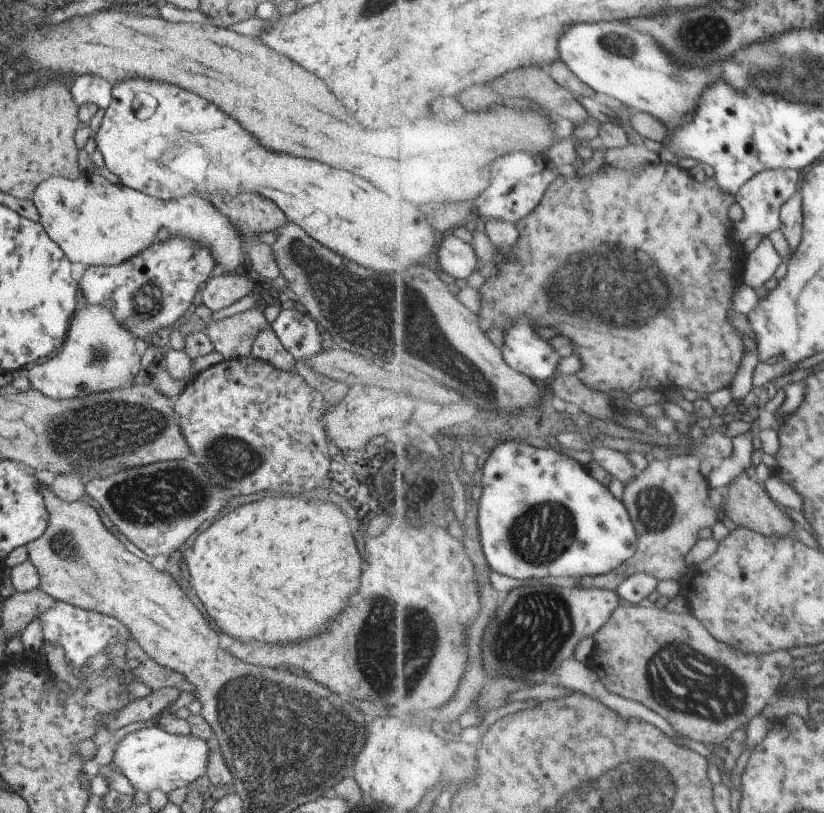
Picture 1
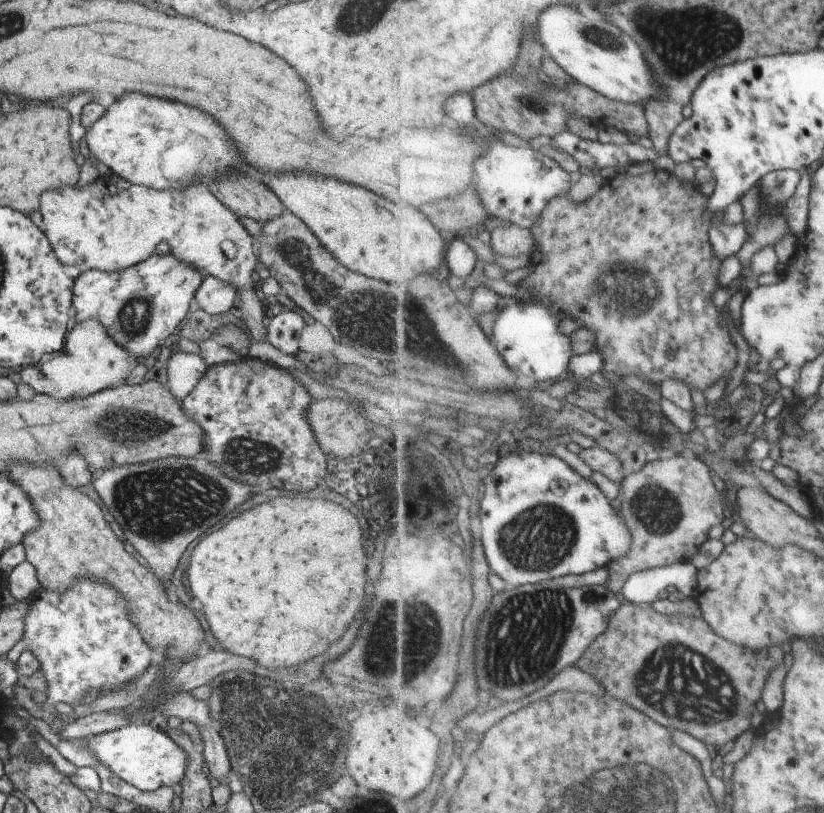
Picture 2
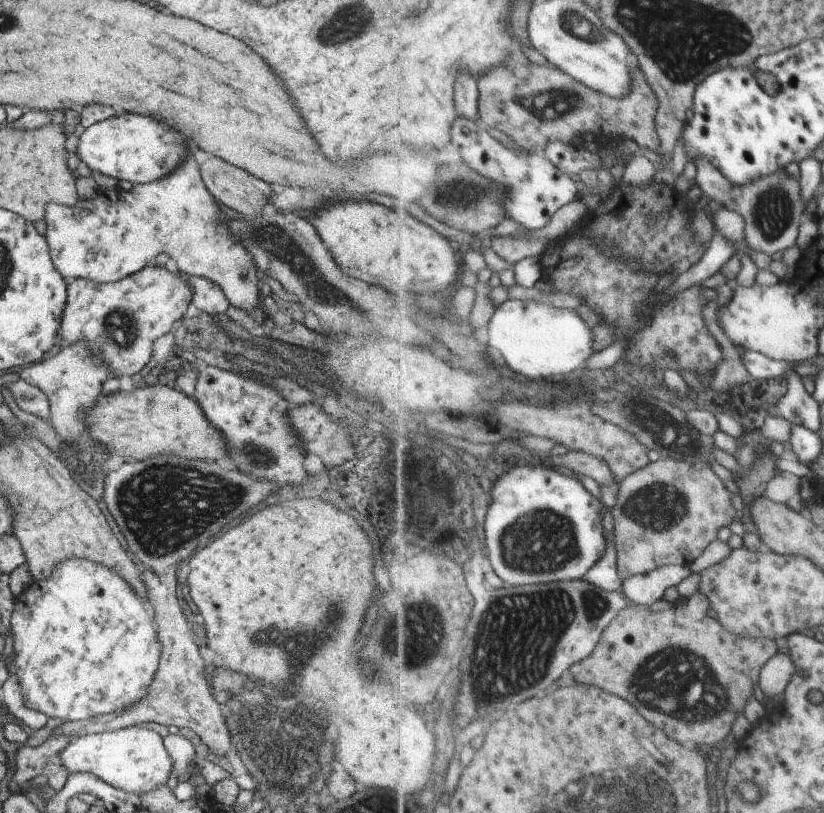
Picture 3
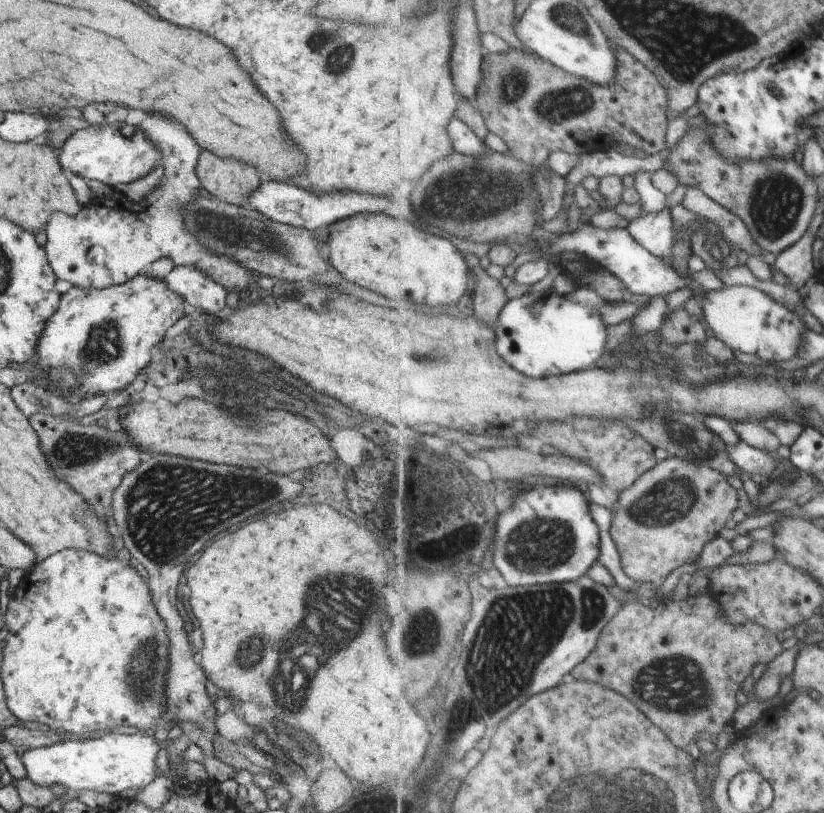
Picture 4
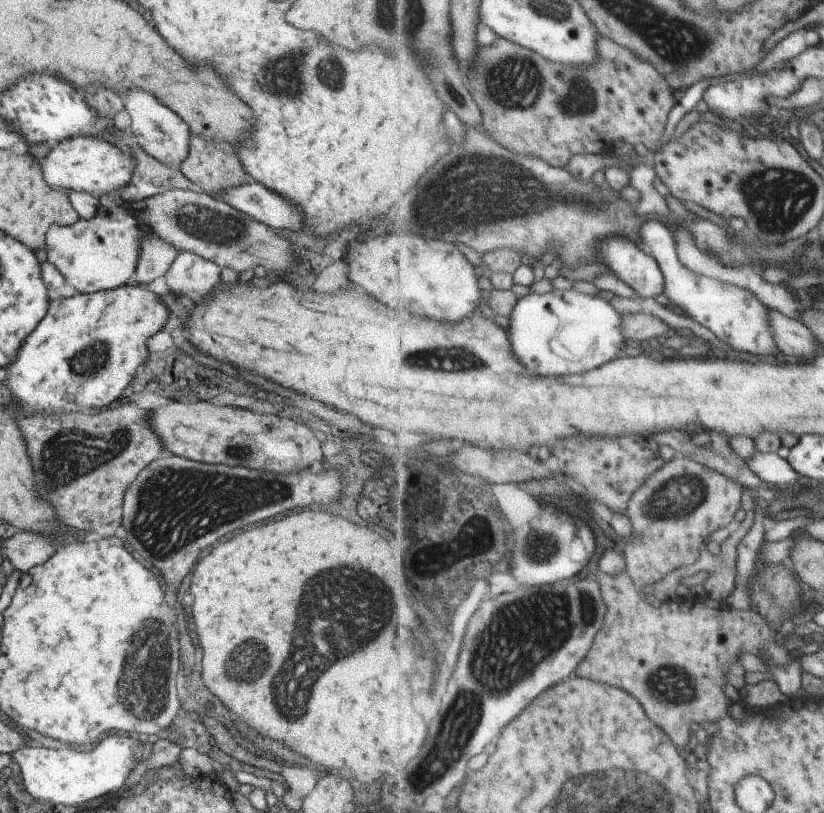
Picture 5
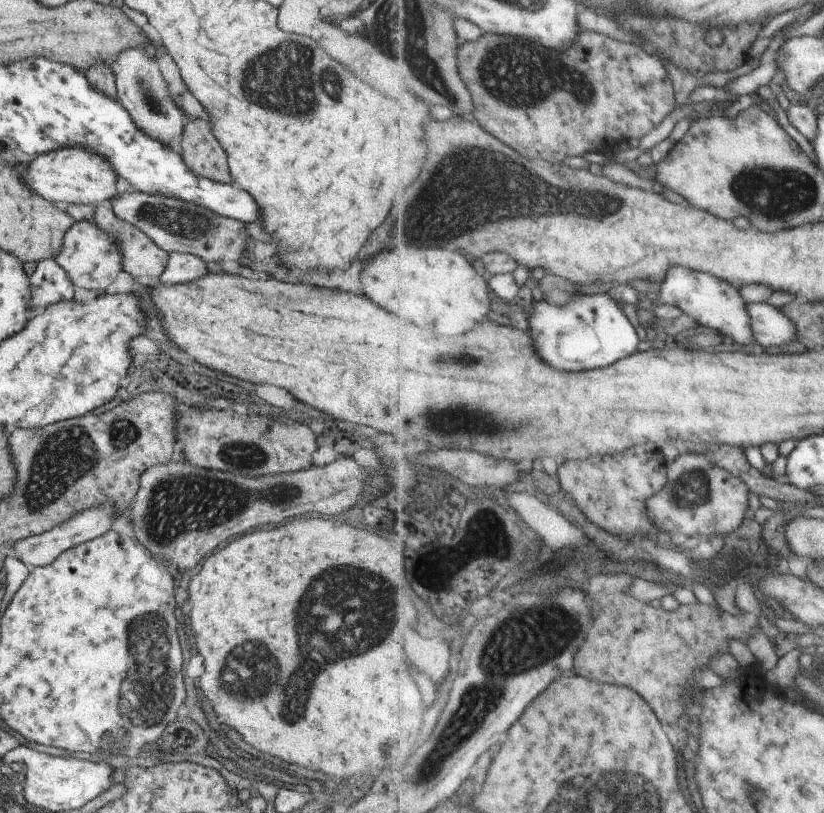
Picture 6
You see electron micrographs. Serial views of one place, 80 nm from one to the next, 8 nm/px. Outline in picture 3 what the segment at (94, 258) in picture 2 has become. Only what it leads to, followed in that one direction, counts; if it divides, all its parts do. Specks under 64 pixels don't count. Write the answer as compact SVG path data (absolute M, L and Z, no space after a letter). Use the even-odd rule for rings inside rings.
M188 144L186 156L180 165L172 173L147 185L133 186L129 191L123 191L117 185L113 189L104 189L103 194L94 198L77 197L72 207L59 203L45 205L42 216L46 226L44 239L52 258L51 262L66 281L83 277L94 283L110 283L141 270L145 265L153 264L154 258L165 252L170 256L173 268L181 273L214 282L235 308L243 310L247 315L257 308L261 295L257 292L261 282L260 273L249 251L230 233L228 226L223 225L224 214L203 184L193 158L194 151L195 148Z

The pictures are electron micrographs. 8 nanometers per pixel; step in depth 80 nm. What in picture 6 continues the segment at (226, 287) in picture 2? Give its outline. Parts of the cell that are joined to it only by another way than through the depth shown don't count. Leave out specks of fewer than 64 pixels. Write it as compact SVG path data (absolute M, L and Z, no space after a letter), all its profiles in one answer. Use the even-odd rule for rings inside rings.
M191 253L168 254L168 261L159 279L166 285L184 285L208 274L205 261Z

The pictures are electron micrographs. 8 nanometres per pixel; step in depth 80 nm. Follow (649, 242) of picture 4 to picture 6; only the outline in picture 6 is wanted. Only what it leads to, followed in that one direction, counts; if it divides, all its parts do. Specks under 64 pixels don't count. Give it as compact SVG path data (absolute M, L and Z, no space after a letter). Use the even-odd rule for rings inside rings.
M684 266L671 268L669 276L660 286L661 302L677 306L682 312L700 323L705 331L710 330L721 336L728 336L737 344L747 346L755 344L756 338L752 327L752 318L748 304L739 294L736 286L703 271L693 271Z

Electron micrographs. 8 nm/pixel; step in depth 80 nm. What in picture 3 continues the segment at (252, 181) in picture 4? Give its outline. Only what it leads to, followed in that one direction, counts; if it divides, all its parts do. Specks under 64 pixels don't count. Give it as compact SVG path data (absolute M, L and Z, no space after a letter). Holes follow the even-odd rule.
M212 157L207 158L198 171L203 184L219 204L228 206L241 215L249 216L263 214L264 208L269 207L267 204L272 196L273 187L246 170L233 166L219 157Z

